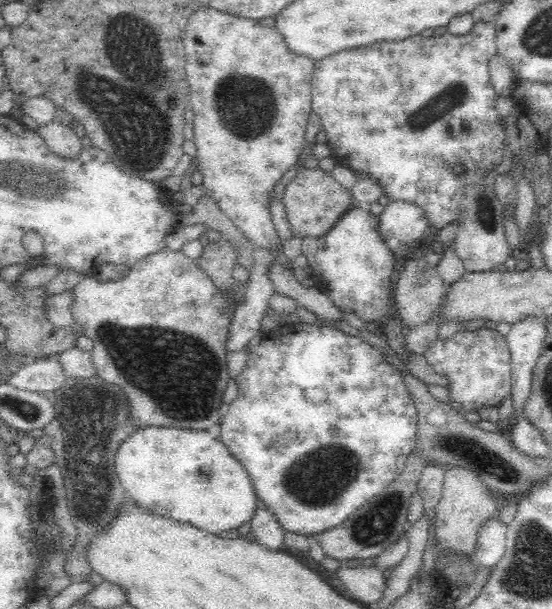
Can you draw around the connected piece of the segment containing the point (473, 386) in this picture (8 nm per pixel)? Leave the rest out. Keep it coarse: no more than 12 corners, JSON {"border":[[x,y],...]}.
{"border":[[460,328],[424,355],[467,416],[509,399],[497,329]]}

